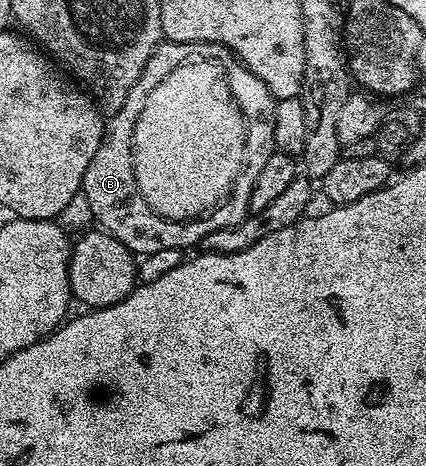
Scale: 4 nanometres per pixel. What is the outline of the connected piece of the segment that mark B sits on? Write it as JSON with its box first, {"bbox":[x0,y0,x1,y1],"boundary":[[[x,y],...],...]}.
{"bbox":[81,39,277,257],"boundary":[[[168,39],[160,42],[157,50],[153,50],[149,62],[145,62],[141,78],[133,82],[133,90],[125,94],[121,110],[106,117],[101,146],[97,146],[97,154],[93,154],[93,162],[89,162],[89,170],[85,170],[81,190],[92,207],[94,223],[102,231],[117,238],[117,242],[124,244],[136,257],[155,256],[158,252],[175,252],[178,248],[191,248],[194,244],[196,247],[202,245],[203,239],[213,234],[213,230],[225,230],[229,226],[245,222],[245,218],[251,212],[249,194],[253,194],[253,182],[257,182],[257,174],[261,174],[261,170],[277,150],[273,142],[273,129],[277,118],[274,94],[269,90],[269,86],[265,86],[265,82],[261,82],[261,78],[257,78],[257,74],[253,74],[253,70],[249,70],[239,60],[228,59],[229,62],[223,64],[224,74],[227,76],[232,96],[240,108],[245,126],[243,165],[236,176],[230,195],[218,207],[193,220],[167,220],[158,216],[145,202],[134,178],[134,158],[131,149],[134,127],[137,126],[142,107],[157,84],[162,79],[168,78],[173,70],[196,58],[214,61],[217,56],[215,52],[216,49],[210,44],[182,44]]]}

